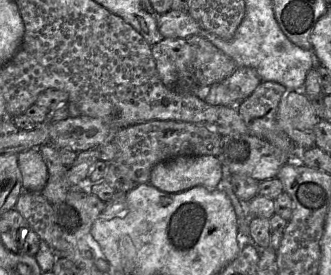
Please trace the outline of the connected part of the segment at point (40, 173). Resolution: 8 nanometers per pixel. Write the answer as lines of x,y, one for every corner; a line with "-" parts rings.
30,149
20,152
18,166
23,191
40,193
48,181
48,169
39,150

